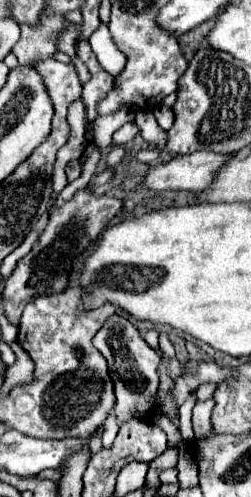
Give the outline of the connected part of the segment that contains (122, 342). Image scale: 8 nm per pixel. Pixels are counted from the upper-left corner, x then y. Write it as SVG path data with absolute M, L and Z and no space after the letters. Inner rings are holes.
M113 314L107 318L107 322L95 334L93 346L105 356L105 360L109 364L111 380L115 382L117 422L123 424L123 422L131 420L131 414L147 414L155 400L155 392L159 388L159 376L157 376L159 354L141 338L139 330L121 314ZM133 400L141 400L141 404L131 404Z

